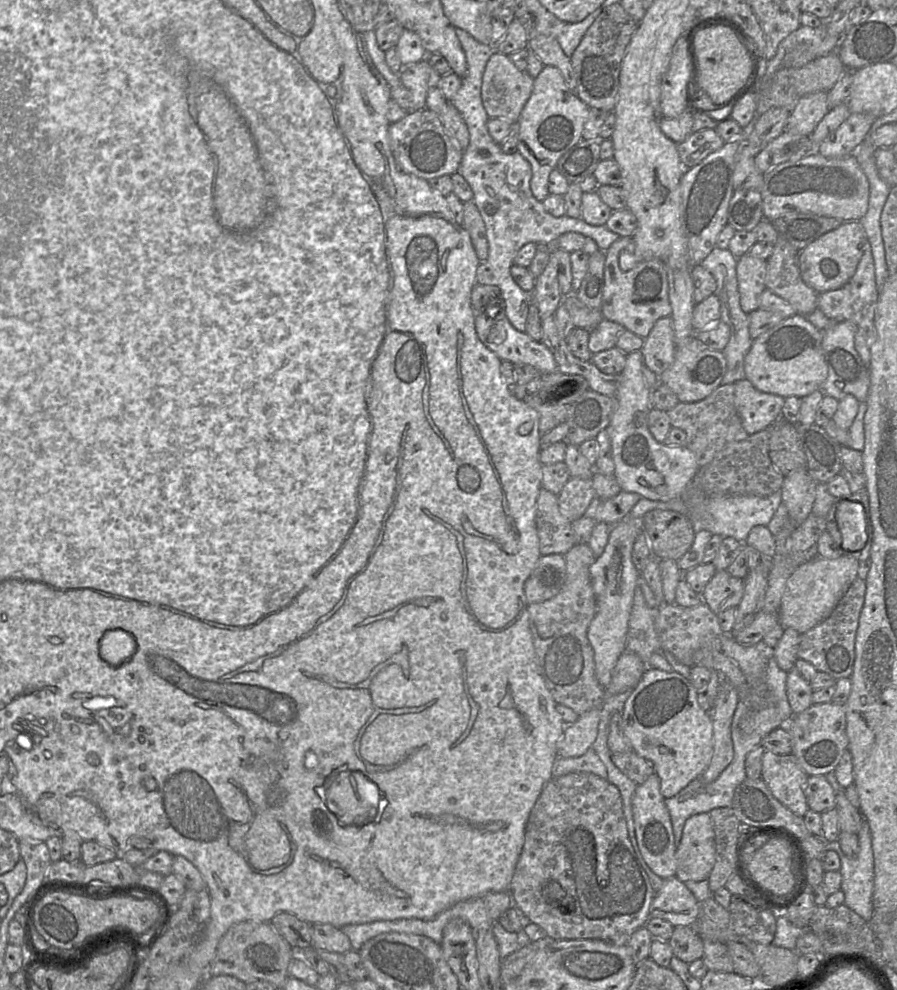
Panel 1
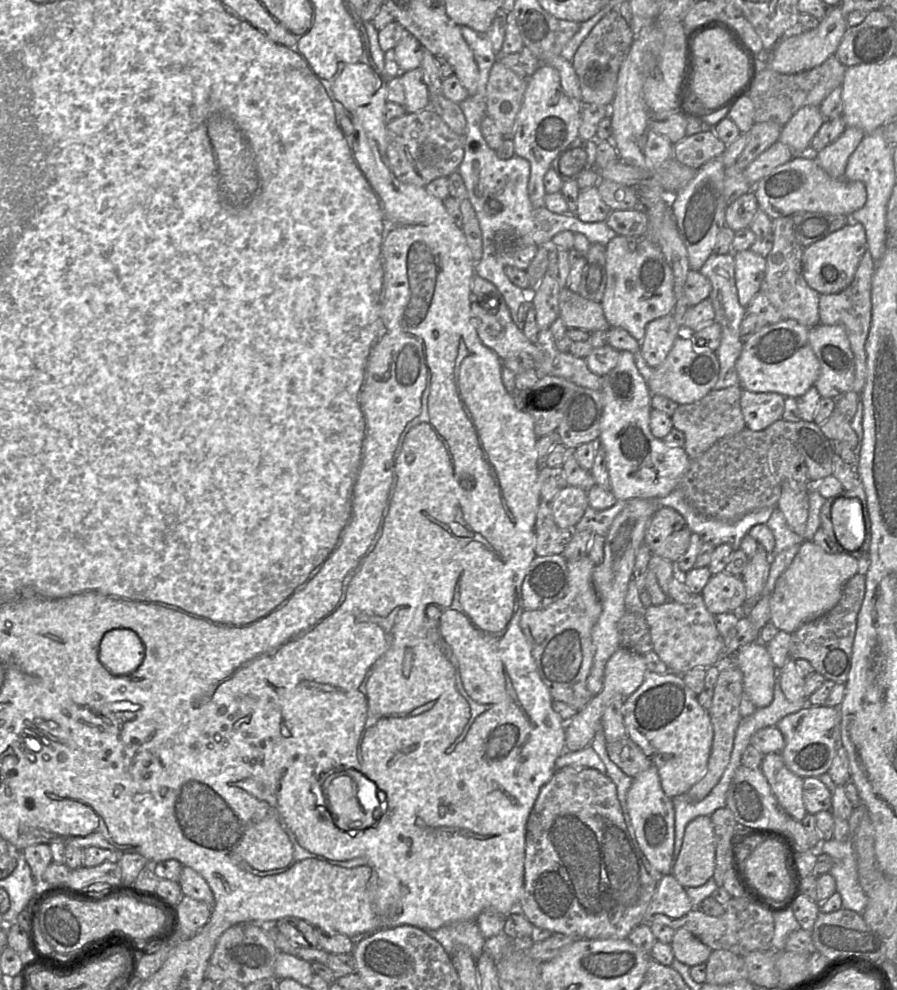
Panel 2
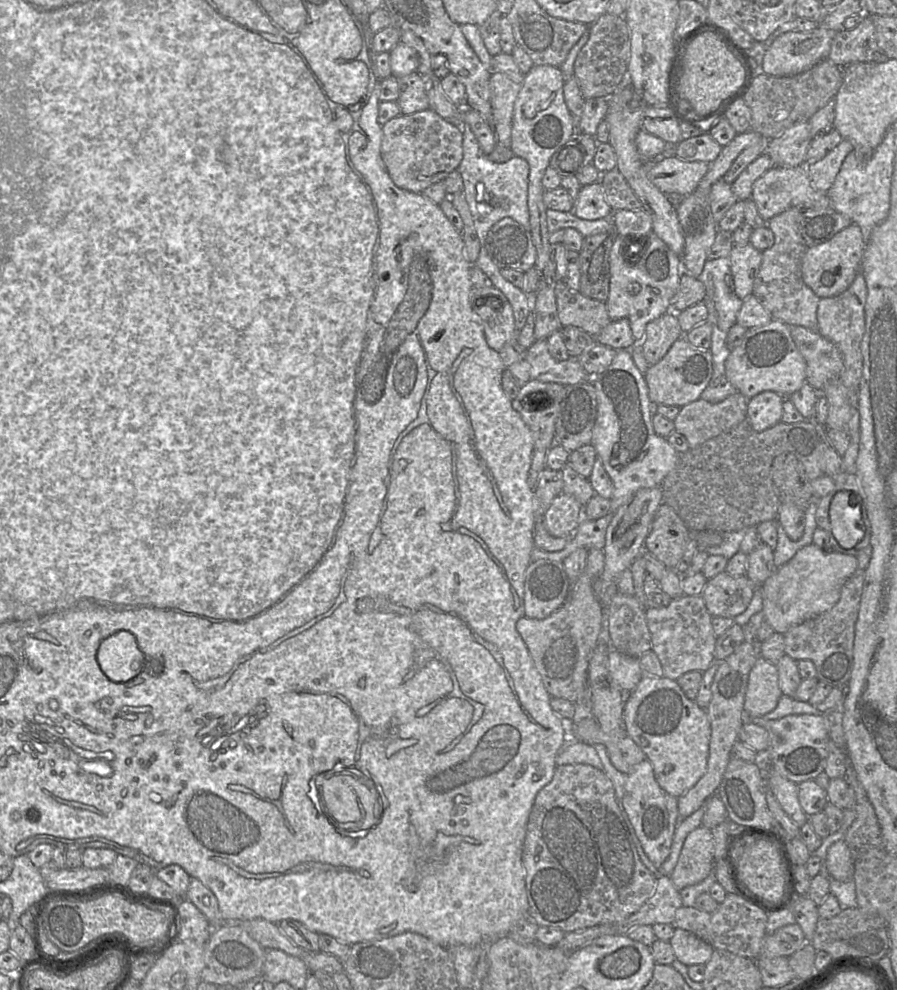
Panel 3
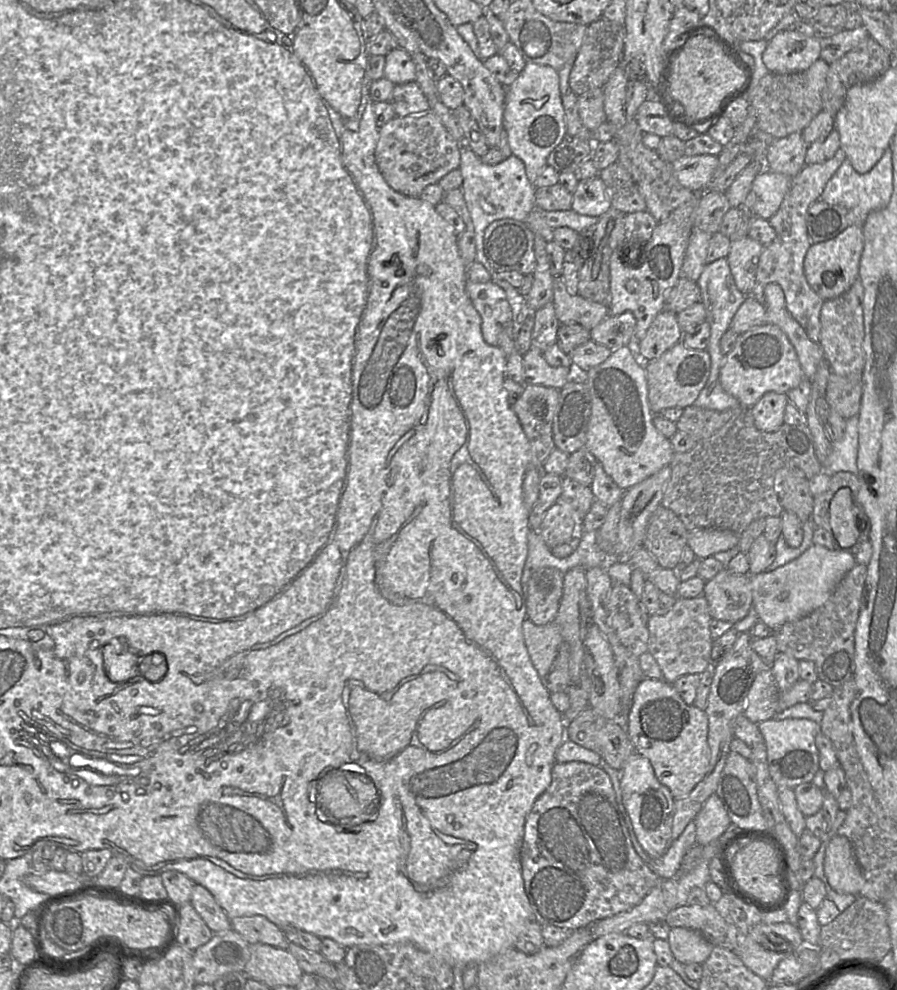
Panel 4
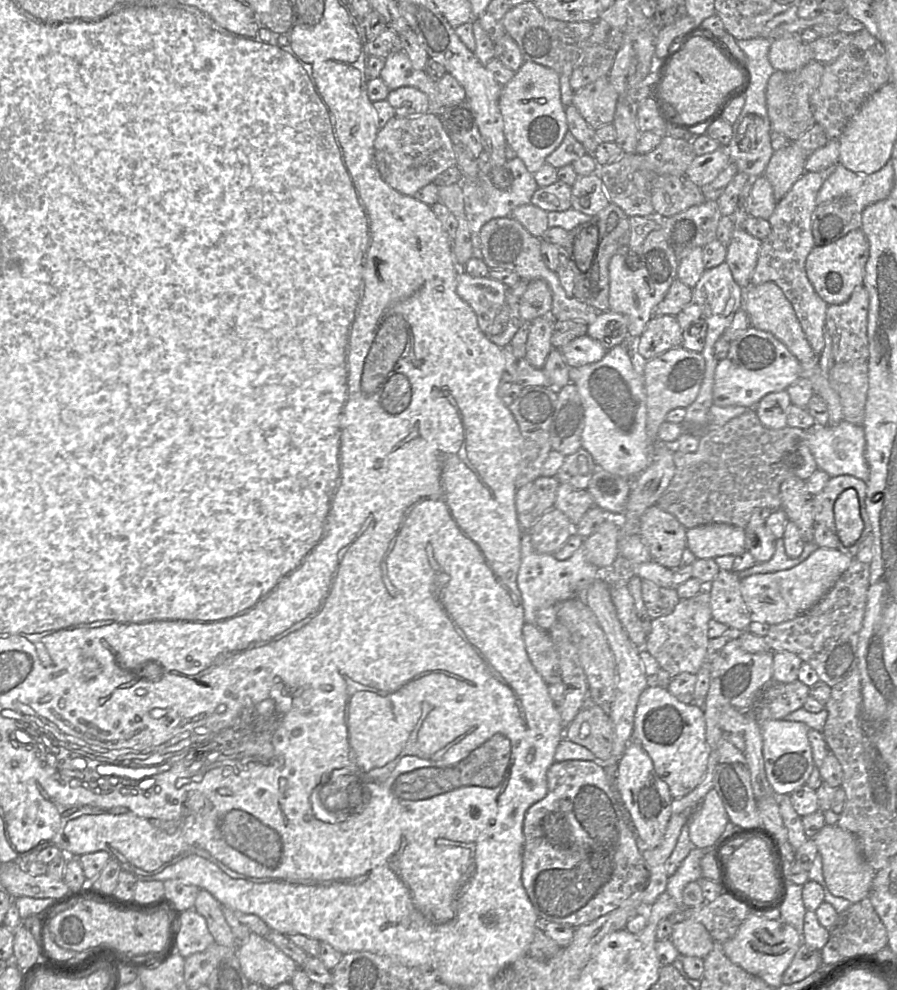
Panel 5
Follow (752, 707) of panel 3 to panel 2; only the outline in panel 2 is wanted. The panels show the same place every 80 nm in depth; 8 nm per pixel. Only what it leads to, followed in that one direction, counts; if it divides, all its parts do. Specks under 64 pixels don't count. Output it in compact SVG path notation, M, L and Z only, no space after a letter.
M754 641L741 646L733 655L743 674L743 692L756 708L771 704L778 677L778 669L773 665L765 645Z

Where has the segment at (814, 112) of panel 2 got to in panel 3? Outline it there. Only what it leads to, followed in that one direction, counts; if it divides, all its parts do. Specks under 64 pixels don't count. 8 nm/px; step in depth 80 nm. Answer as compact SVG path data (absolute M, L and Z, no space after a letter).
M808 121L797 123L769 140L766 152L775 166L798 167L806 164L806 153L813 139Z

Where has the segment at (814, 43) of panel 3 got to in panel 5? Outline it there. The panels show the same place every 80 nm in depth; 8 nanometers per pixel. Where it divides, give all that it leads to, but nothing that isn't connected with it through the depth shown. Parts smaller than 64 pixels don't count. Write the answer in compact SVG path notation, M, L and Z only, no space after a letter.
M796 36L779 37L771 41L768 60L775 71L793 72L809 63L810 49Z

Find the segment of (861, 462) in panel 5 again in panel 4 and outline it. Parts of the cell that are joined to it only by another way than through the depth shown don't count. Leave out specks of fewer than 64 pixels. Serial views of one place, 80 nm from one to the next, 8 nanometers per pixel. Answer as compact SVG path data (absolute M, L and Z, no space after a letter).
M853 416L846 420L843 438L831 442L831 451L823 463L823 470L832 475L837 472L851 472L858 476L858 446L859 425L856 423L855 416Z

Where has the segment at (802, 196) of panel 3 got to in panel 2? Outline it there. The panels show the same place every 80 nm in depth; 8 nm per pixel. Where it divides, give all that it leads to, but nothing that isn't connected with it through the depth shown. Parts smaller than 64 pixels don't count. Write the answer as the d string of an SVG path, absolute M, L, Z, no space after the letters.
M811 153L794 156L790 161L774 168L753 188L759 208L772 220L792 216L798 212L824 212L850 216L867 201L866 186L860 181L829 176Z

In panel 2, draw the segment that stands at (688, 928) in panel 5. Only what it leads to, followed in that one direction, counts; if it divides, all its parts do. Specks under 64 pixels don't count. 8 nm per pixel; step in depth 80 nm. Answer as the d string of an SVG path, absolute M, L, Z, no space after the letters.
M684 927L675 930L670 946L674 958L690 967L706 963L712 952Z

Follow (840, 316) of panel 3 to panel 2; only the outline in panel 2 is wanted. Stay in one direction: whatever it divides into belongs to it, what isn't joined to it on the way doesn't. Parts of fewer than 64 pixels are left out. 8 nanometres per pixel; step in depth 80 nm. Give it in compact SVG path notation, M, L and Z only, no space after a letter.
M867 249L862 256L851 284L839 293L821 294L819 300L820 323L824 325L840 324L844 326L847 332L855 361L855 379L852 391L857 394L862 392L866 383L867 355L865 352L865 344L872 319L872 278L875 267L876 262L872 258L870 250Z

